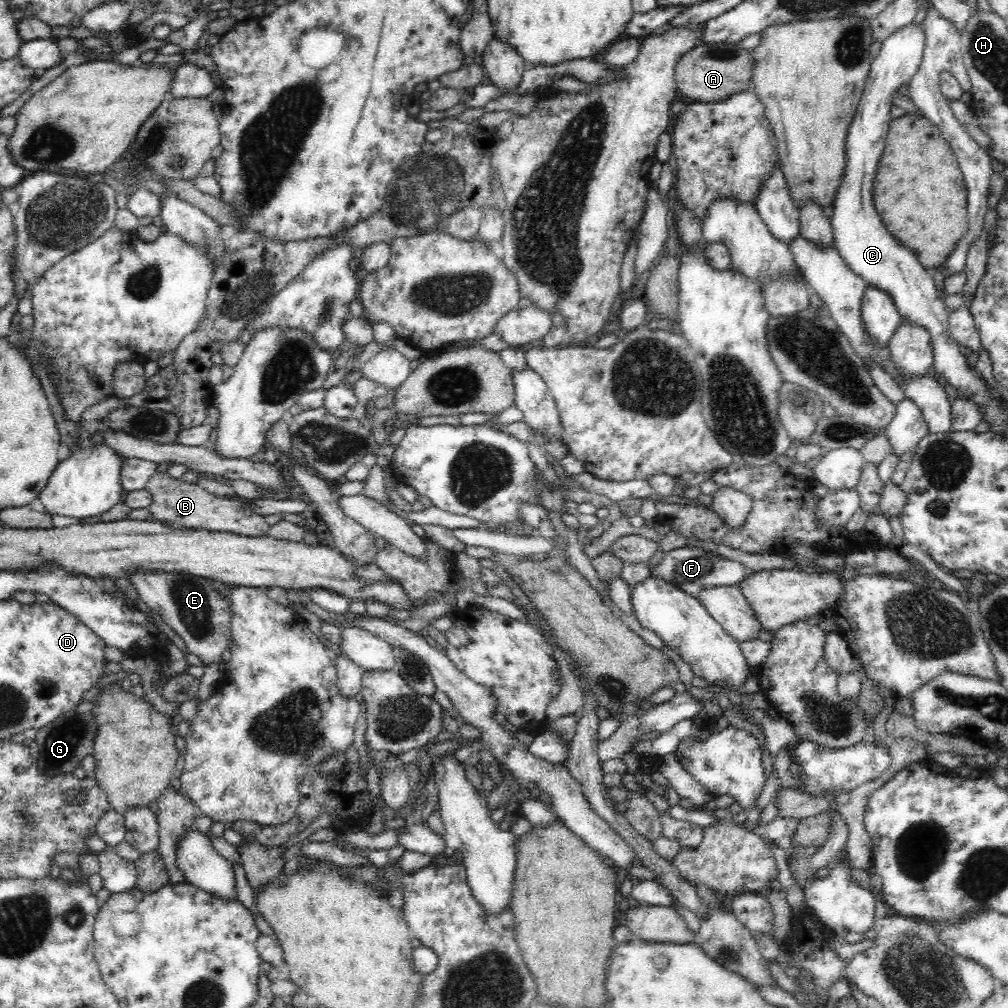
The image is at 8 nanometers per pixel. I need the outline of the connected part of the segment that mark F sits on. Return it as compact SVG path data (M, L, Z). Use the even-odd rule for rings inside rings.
M681 547L668 554L660 560L660 564L650 572L653 580L665 580L667 583L677 585L685 590L689 596L699 600L703 588L718 588L720 586L733 586L740 584L745 578L745 566L732 560L726 560L718 553L707 552L702 547Z

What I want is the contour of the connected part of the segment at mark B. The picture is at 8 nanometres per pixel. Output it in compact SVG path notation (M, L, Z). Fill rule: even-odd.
M156 472L146 483L153 500L148 508L152 520L168 526L188 529L207 529L210 532L230 532L246 537L270 537L270 528L264 515L252 512L250 502L242 497L217 496L198 484L174 479L165 472Z

